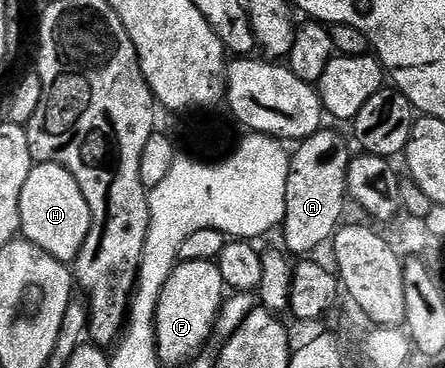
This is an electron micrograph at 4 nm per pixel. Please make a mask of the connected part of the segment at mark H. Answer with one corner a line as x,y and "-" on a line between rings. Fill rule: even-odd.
34,164
27,183
23,183
19,215
24,240
66,263
76,261
87,231
91,231
91,207
87,207
87,199
83,199
83,191
79,191
79,183
75,183
71,171
58,165

